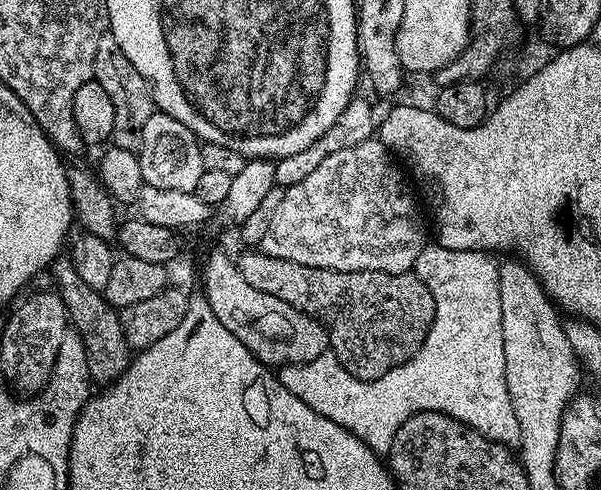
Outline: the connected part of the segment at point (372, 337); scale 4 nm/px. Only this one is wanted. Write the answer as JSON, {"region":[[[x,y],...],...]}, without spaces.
{"region":[[[259,248],[242,249],[235,261],[239,273],[251,288],[267,292],[267,296],[279,296],[291,308],[310,314],[329,331],[331,352],[340,363],[357,379],[365,382],[378,379],[391,368],[408,362],[421,346],[434,320],[434,298],[431,292],[415,274],[389,275],[386,270],[356,270],[339,272],[327,268],[307,268],[307,264],[295,264],[286,258],[267,256]]]}

